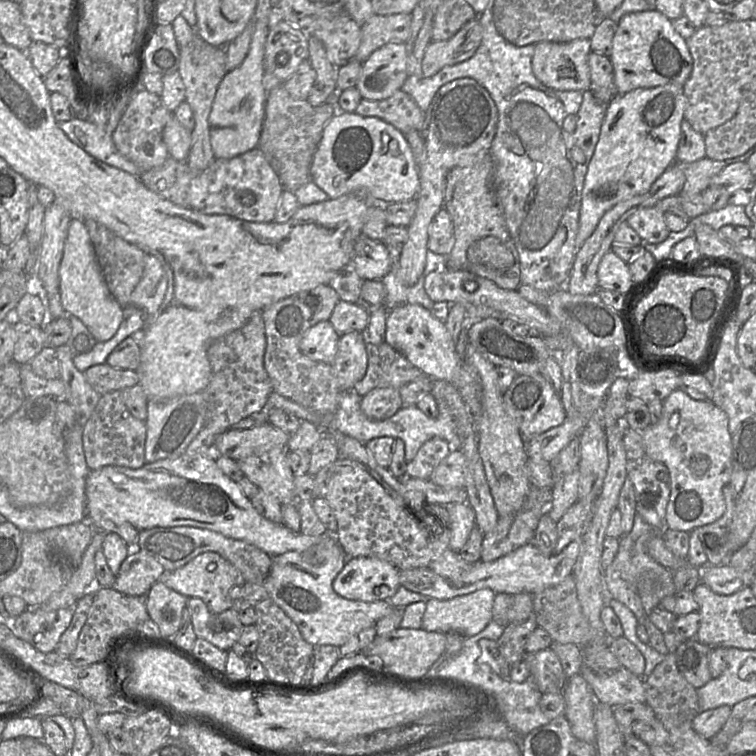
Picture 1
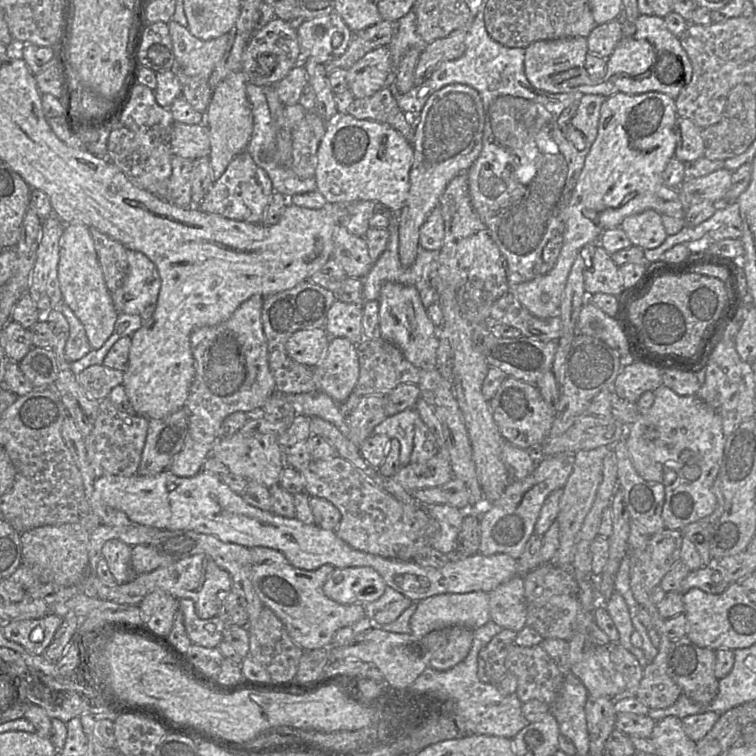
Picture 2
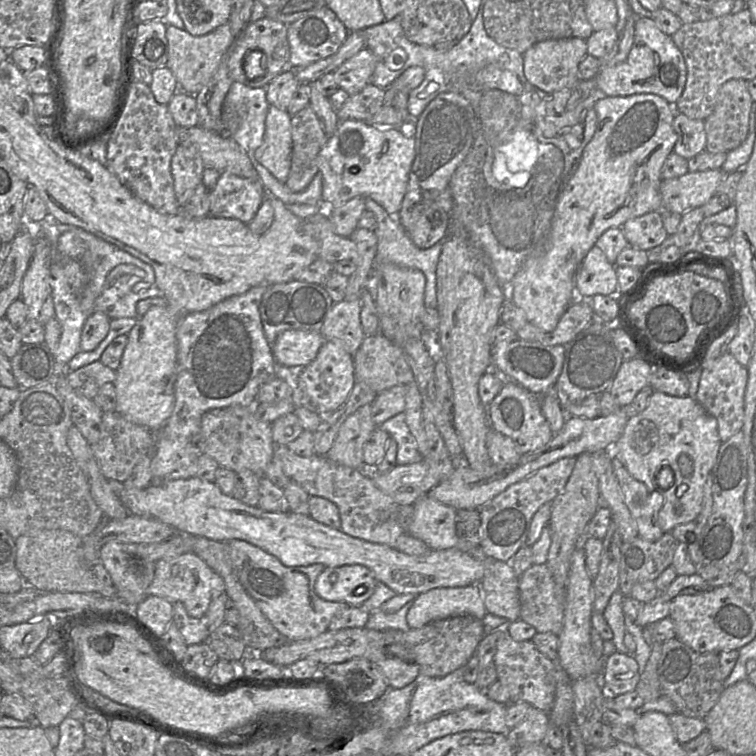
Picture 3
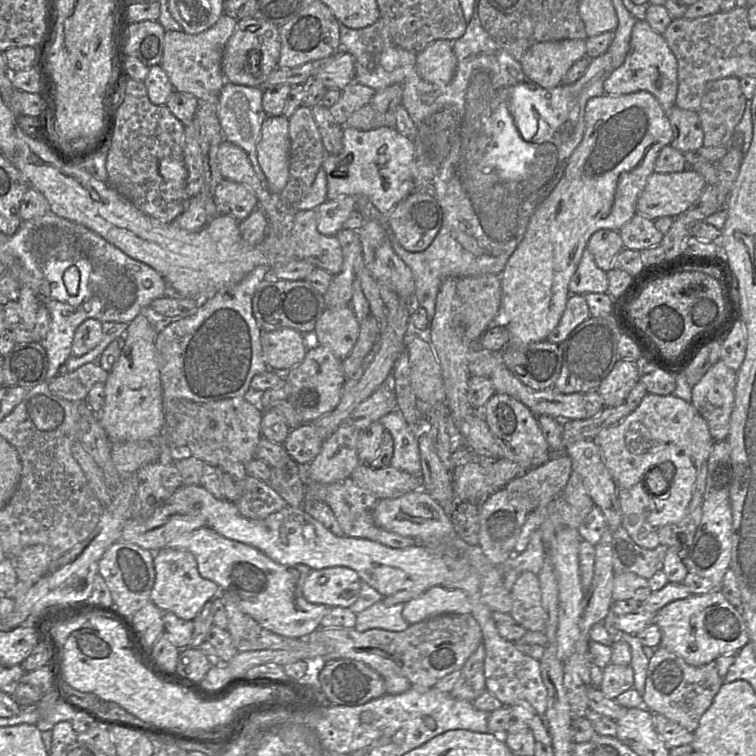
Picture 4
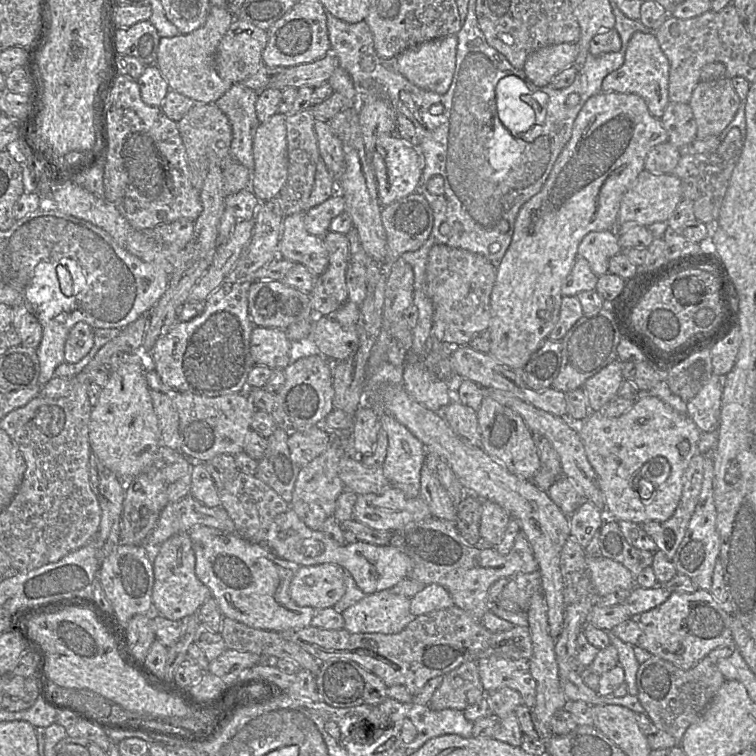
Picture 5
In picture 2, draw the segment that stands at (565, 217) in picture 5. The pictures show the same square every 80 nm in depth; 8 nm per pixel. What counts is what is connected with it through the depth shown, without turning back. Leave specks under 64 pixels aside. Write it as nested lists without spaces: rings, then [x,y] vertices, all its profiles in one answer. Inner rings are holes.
[[[661,92],[635,95],[617,93],[605,99],[601,106],[597,137],[586,156],[566,209],[563,245],[557,261],[548,273],[510,289],[533,316],[547,319],[558,314],[567,279],[578,253],[583,246],[597,239],[605,230],[618,227],[626,217],[649,209],[660,214],[684,218],[686,210],[678,188],[668,188],[662,182],[662,174],[675,156],[674,124],[677,117],[675,100]]]

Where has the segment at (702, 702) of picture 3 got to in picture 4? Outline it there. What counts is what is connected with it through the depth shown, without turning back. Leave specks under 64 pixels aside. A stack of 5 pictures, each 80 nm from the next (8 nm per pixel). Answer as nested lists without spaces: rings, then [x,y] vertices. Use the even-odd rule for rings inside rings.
[[[657,646],[649,657],[646,672],[643,703],[654,714],[660,714],[693,732],[701,716],[711,705],[723,679],[719,676],[714,660],[693,666],[675,653]]]

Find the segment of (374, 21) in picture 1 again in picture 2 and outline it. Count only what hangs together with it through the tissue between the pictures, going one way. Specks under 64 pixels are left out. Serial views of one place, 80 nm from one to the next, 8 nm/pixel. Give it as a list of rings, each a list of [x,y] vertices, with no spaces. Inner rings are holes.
[[[382,19],[354,32],[344,54],[324,63],[326,71],[330,73],[336,69],[348,69],[371,50],[387,46],[395,33],[395,22]]]

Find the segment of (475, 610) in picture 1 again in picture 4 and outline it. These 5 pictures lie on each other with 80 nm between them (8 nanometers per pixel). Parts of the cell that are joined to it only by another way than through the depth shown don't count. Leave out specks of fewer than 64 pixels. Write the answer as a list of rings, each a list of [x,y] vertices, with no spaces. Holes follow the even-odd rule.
[[[433,586],[405,603],[403,619],[410,625],[441,614],[470,614],[471,602],[461,589]]]

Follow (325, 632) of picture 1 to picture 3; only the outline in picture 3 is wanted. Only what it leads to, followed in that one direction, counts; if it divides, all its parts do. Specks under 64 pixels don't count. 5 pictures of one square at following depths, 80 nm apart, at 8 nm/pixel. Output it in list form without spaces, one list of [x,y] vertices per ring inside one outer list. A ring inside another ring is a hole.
[[[229,540],[220,543],[225,545],[227,562],[231,562],[243,588],[274,628],[288,641],[319,636],[328,630],[335,615],[350,607],[345,603],[324,600],[316,594],[316,579],[326,568],[322,564],[287,567],[275,556],[248,542]]]

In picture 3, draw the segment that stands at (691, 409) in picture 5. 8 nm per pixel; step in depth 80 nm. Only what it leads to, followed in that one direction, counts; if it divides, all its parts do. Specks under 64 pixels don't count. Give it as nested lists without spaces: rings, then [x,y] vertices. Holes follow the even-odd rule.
[[[726,352],[702,369],[695,395],[696,401],[717,420],[718,434],[722,442],[739,432],[744,421],[744,396],[748,370],[733,355]]]

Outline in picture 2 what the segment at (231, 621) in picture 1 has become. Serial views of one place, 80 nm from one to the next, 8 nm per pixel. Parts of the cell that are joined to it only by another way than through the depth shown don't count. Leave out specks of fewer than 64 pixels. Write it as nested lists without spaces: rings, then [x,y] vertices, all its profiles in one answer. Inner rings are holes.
[[[180,599],[179,610],[183,614],[186,633],[192,644],[216,648],[224,640],[223,632],[228,625],[219,616],[200,619],[191,599]]]

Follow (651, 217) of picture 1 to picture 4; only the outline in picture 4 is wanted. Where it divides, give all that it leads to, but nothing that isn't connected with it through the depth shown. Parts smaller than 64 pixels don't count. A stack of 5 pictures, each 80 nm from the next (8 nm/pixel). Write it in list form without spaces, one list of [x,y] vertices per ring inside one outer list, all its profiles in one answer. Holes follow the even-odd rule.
[[[635,215],[620,230],[623,247],[642,251],[661,243],[664,234],[656,229],[654,222],[639,215]]]

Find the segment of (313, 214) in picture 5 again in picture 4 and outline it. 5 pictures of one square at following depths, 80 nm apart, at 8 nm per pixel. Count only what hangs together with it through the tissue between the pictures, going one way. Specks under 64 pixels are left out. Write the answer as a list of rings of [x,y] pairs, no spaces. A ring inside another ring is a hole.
[[[344,196],[326,200],[315,208],[318,231],[326,236],[335,236],[342,230],[345,221],[356,211],[356,198]]]

